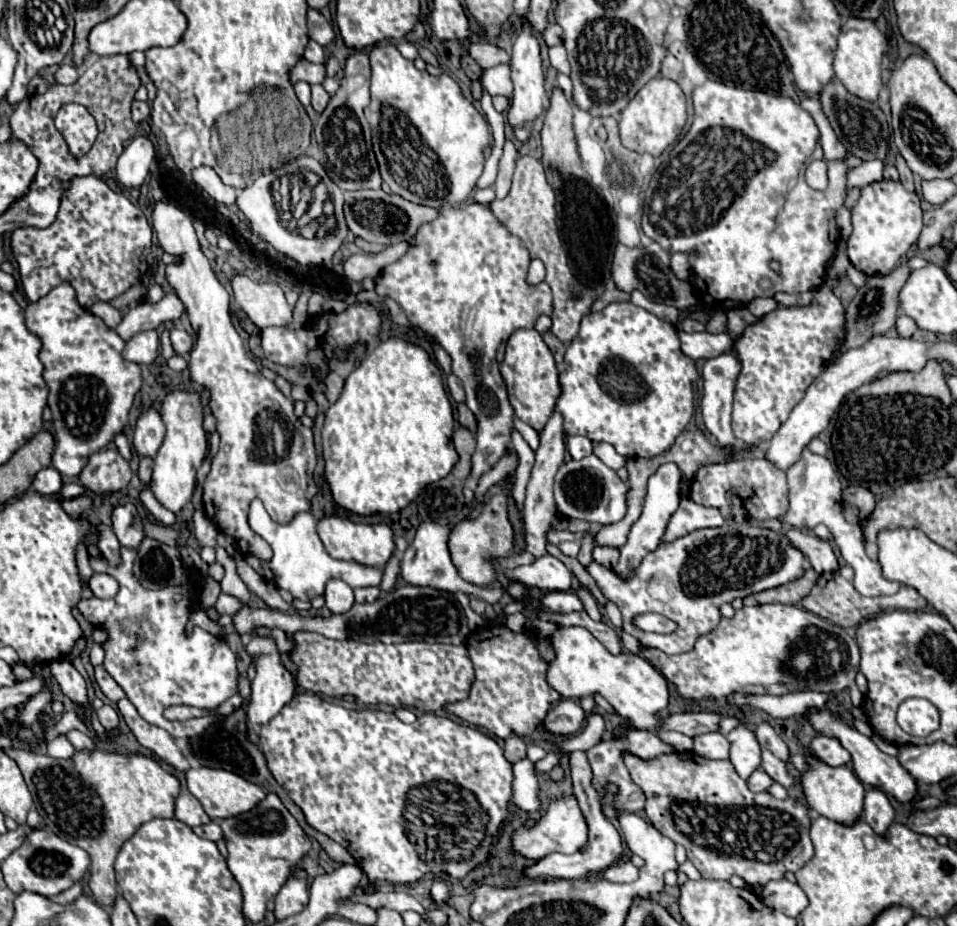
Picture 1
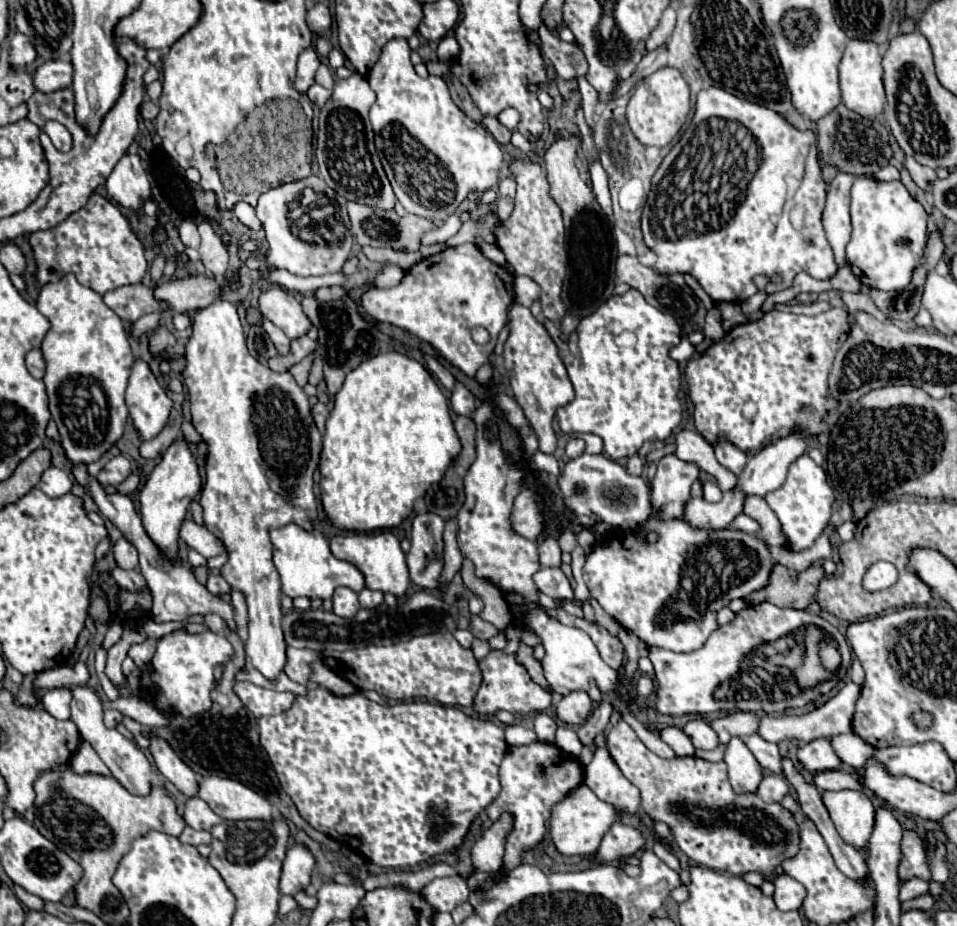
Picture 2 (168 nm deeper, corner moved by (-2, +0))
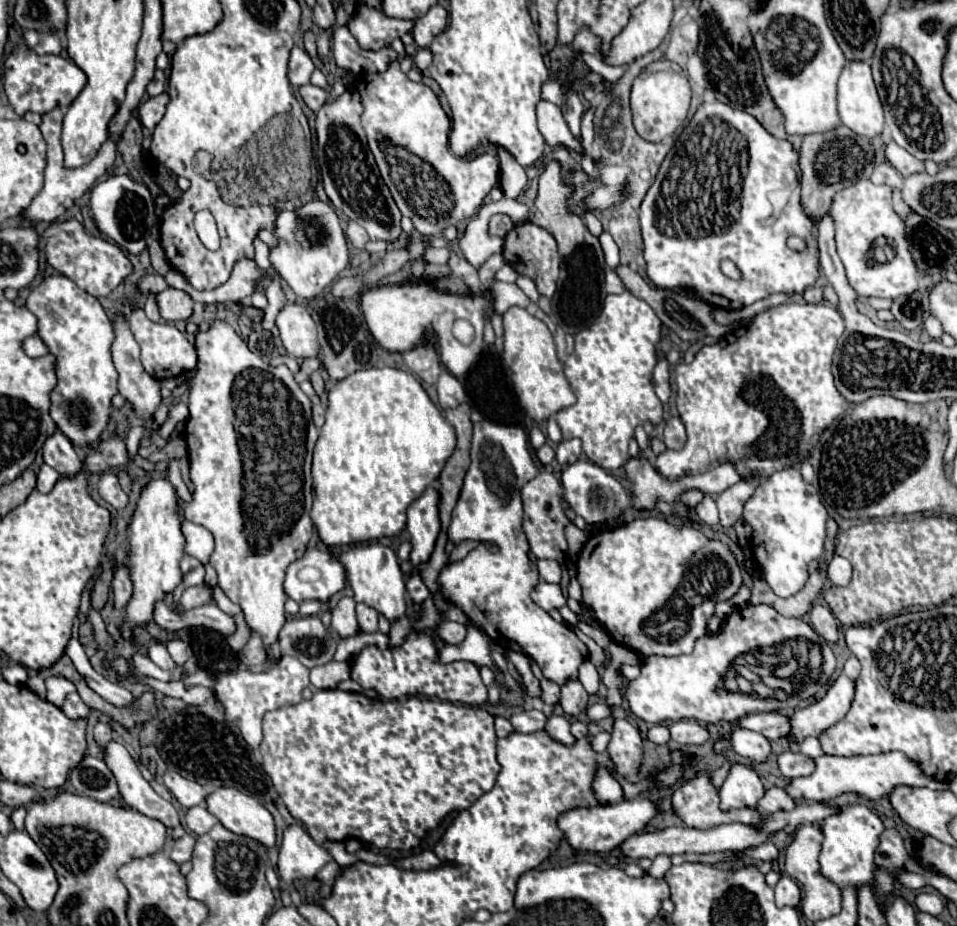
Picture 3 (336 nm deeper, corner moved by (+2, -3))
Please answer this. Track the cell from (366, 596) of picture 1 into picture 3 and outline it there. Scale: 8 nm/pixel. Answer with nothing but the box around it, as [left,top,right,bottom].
[356,604,378,632]

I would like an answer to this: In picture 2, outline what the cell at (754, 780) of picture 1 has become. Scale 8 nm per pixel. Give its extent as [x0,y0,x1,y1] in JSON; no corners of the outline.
[758,775,788,803]

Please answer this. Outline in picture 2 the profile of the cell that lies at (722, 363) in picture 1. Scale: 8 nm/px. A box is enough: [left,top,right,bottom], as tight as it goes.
[716,441,746,475]

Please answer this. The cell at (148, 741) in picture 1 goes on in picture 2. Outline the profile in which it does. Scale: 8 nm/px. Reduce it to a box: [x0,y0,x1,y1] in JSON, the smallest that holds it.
[150,739,198,797]

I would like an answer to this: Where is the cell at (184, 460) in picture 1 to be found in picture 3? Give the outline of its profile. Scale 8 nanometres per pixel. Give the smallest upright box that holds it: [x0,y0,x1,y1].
[122,478,184,638]

